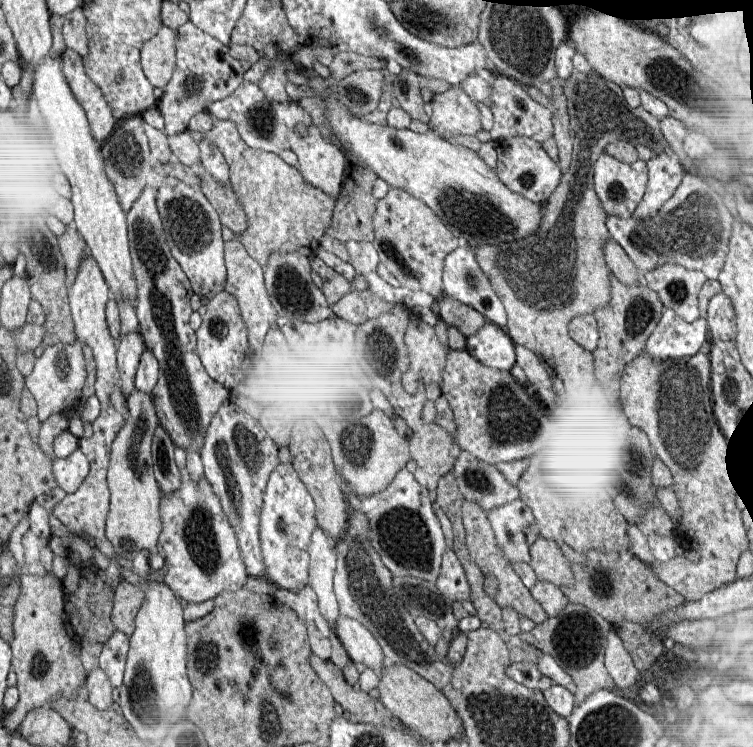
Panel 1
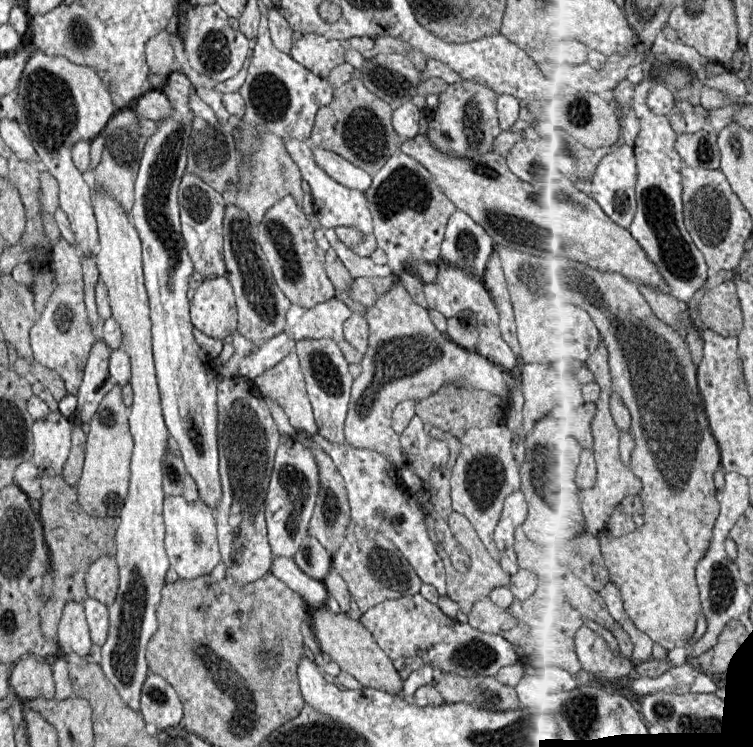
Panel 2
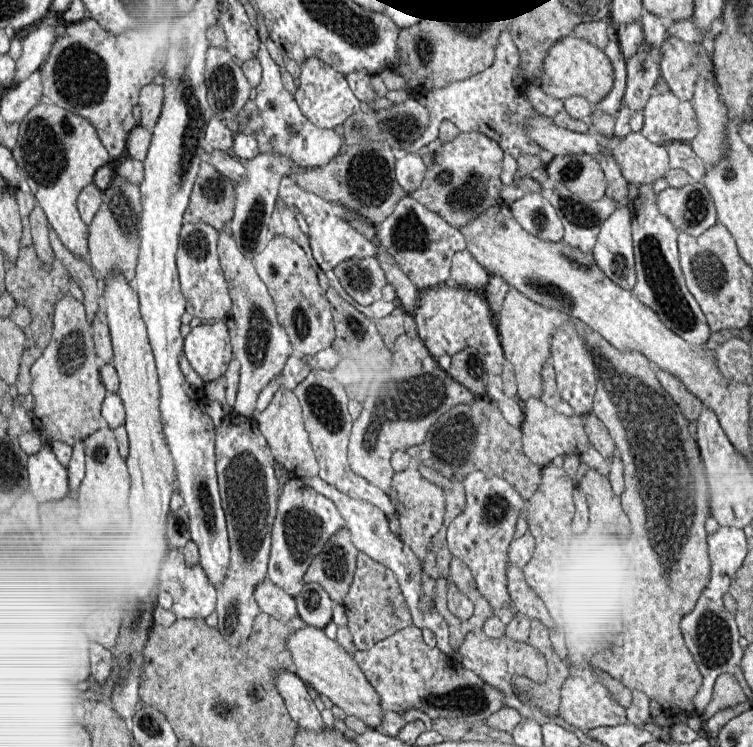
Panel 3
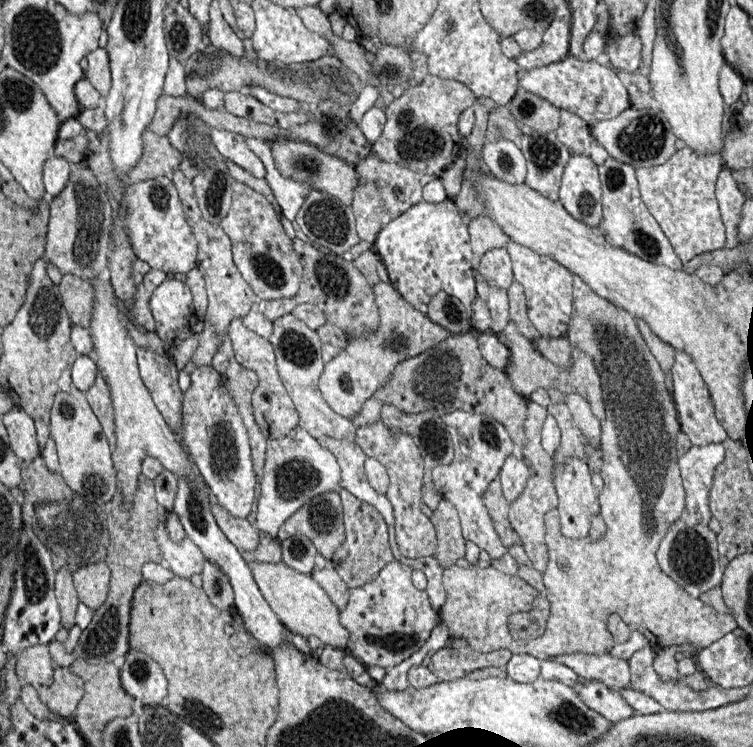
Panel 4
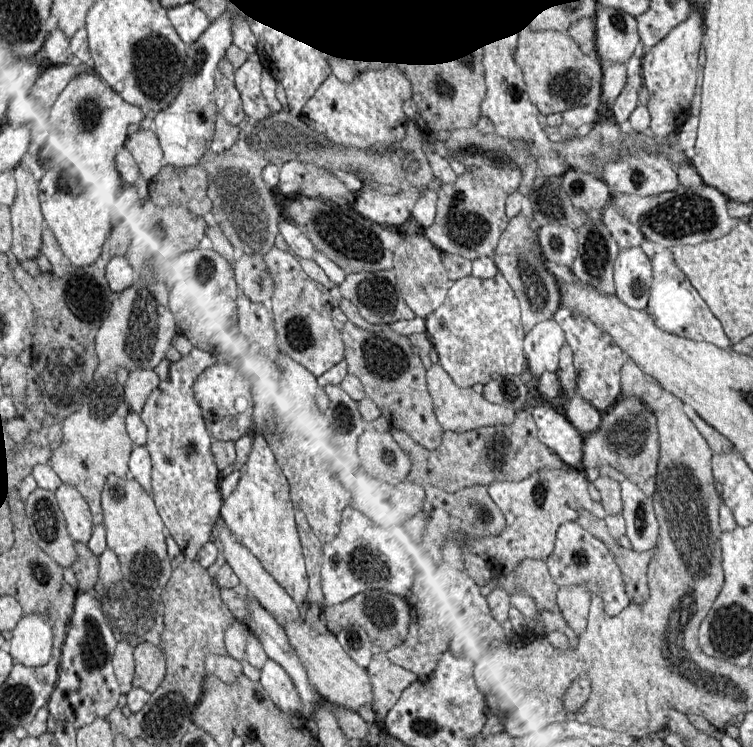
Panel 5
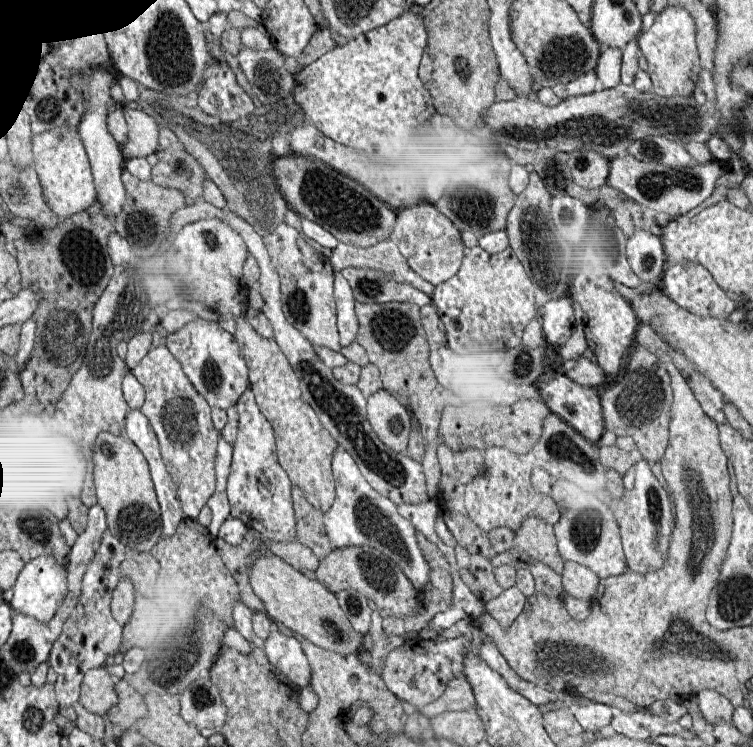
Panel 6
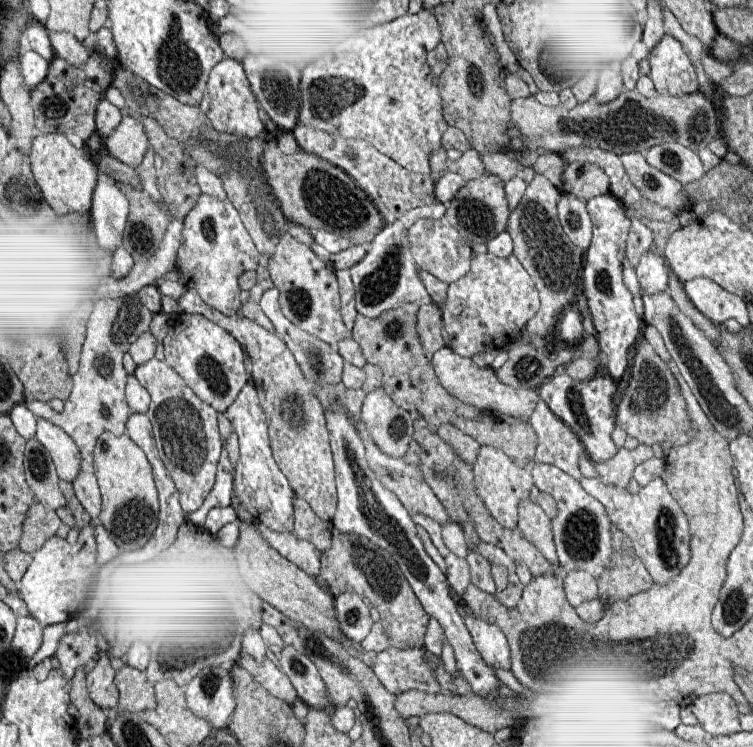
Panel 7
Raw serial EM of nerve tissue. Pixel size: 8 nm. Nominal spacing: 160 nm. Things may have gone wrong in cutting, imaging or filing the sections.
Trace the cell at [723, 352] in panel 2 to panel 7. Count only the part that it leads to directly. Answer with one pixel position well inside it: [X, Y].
[752, 470]

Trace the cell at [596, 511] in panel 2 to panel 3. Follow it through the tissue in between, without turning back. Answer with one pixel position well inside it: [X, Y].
[608, 523]

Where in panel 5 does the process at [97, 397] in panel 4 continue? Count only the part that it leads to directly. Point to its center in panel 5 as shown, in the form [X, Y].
[187, 489]

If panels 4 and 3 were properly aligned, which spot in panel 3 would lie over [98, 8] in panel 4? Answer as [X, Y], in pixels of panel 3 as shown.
[148, 53]

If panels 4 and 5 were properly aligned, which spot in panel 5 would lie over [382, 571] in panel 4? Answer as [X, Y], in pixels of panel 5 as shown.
[435, 656]

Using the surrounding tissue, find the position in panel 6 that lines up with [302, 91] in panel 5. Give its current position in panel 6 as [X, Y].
[304, 60]

